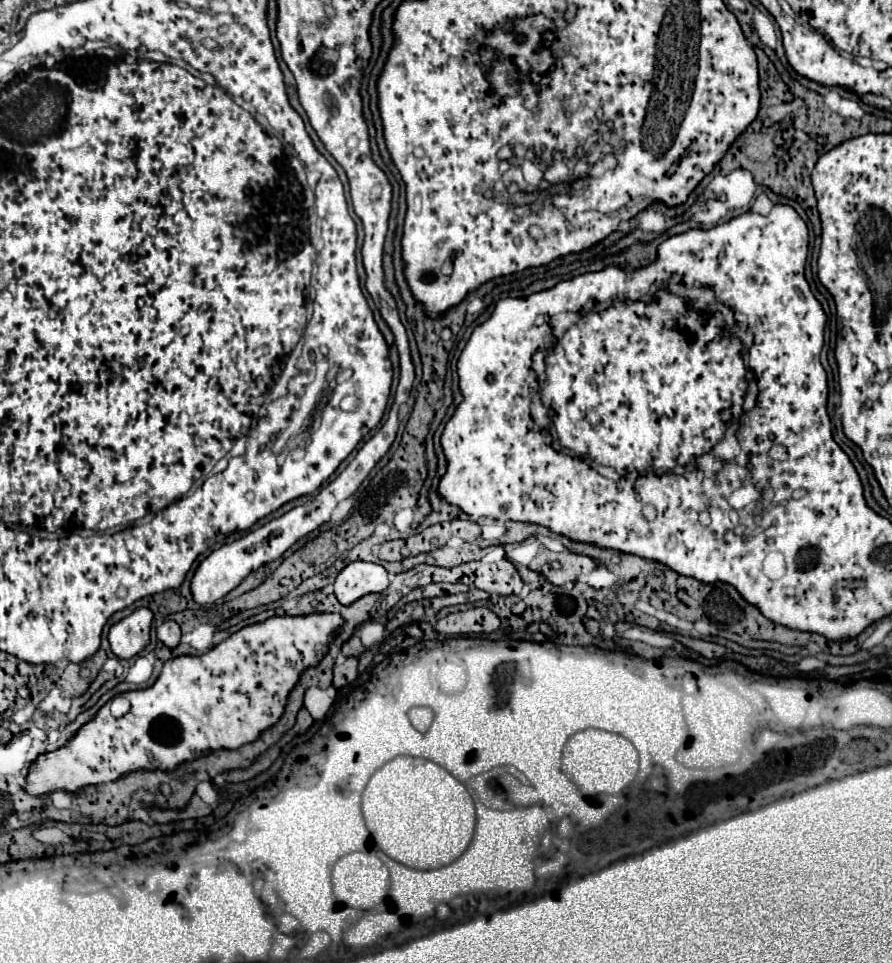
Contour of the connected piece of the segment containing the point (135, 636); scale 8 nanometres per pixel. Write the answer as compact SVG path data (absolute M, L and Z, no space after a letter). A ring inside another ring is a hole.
M140 607L108 631L108 643L116 657L130 659L138 655L150 641L150 627L153 613L146 607Z

